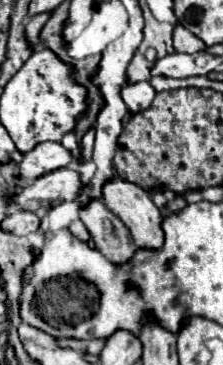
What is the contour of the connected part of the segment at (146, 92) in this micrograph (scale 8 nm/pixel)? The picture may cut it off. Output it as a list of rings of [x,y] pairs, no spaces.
[[[127,82],[121,88],[121,98],[127,104],[129,112],[135,114],[135,112],[141,112],[151,106],[151,102],[155,98],[155,90],[149,86],[149,82],[139,82],[139,84]]]

